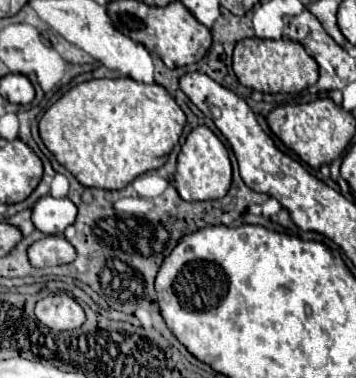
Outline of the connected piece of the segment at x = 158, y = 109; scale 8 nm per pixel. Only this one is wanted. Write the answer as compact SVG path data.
M132 78L88 80L70 88L54 102L40 120L40 136L54 158L86 188L120 190L136 176L160 168L178 144L186 116L174 98L160 84L142 84Z

